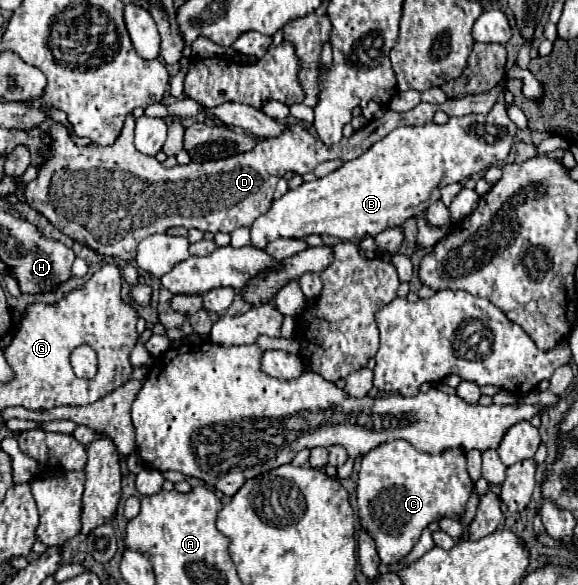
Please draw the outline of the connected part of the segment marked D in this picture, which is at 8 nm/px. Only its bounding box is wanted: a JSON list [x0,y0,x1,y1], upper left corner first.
[26,65,524,263]

